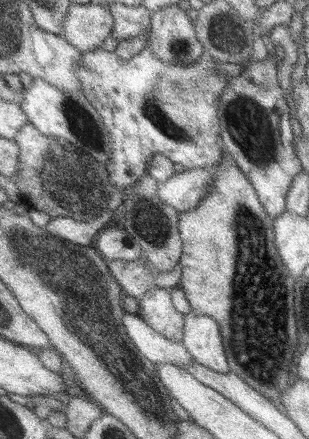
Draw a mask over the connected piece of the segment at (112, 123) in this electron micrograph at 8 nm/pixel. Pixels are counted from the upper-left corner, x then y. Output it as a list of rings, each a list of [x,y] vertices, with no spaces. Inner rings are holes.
[[[97,47],[81,52],[73,71],[81,85],[84,97],[97,111],[101,123],[109,135],[111,154],[108,154],[104,168],[109,177],[109,185],[125,188],[133,184],[146,171],[147,159],[155,153],[167,157],[169,161],[181,165],[185,170],[199,169],[219,163],[223,156],[220,127],[217,121],[217,102],[229,85],[229,74],[216,69],[215,61],[205,53],[193,63],[161,63],[151,51],[142,48],[130,59],[123,60]]]

